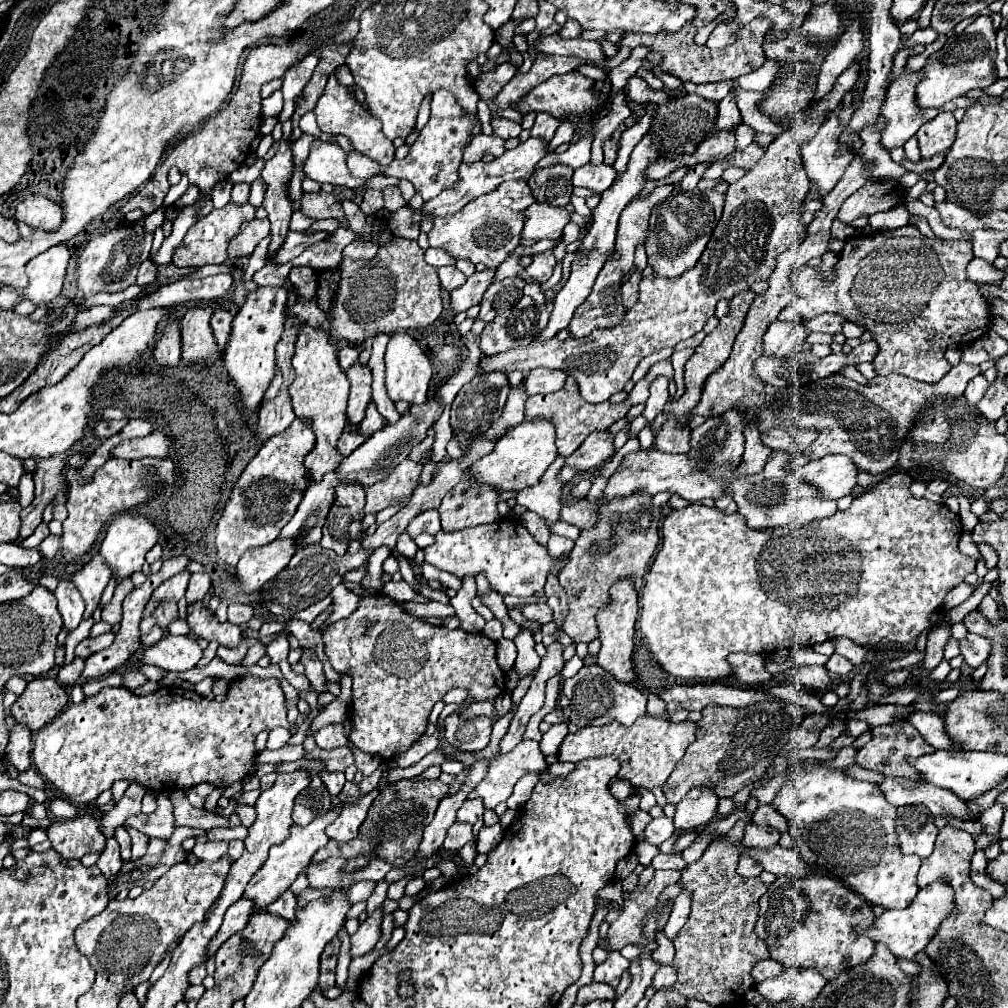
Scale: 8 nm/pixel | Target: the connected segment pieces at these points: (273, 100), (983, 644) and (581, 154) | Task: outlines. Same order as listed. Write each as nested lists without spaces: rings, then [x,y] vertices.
[[[276,90],[271,96],[262,100],[261,115],[263,118],[278,116],[284,104],[282,90]]]
[[[968,634],[960,640],[960,654],[964,656],[968,666],[978,668],[990,656],[990,640],[978,634]]]
[[[590,134],[588,138],[580,138],[578,142],[570,144],[570,148],[564,154],[557,154],[555,152],[548,154],[536,165],[533,173],[537,170],[553,166],[556,164],[563,164],[570,166],[570,168],[580,168],[582,164],[586,164],[590,160],[590,146],[592,146],[592,138],[594,134]]]

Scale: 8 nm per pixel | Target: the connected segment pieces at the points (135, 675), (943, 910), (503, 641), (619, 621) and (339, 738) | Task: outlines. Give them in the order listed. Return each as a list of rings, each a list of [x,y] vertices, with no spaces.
[[[126,672],[124,676],[124,686],[128,690],[136,690],[138,686],[144,686],[148,682],[148,678],[142,672]]]
[[[934,882],[934,884],[928,884],[926,888],[922,888],[916,894],[914,902],[910,906],[906,906],[904,910],[884,910],[884,914],[878,916],[870,928],[854,926],[854,932],[864,934],[864,936],[872,938],[874,942],[886,944],[888,950],[898,958],[912,960],[918,952],[922,952],[926,948],[926,942],[932,940],[932,936],[936,934],[936,928],[948,916],[952,904],[954,904],[952,888],[944,882]]]
[[[500,638],[498,640],[498,664],[504,670],[510,670],[514,666],[514,660],[516,660],[516,646],[514,646],[514,642],[508,640],[508,638]]]
[[[624,578],[614,582],[610,588],[610,602],[602,606],[596,614],[596,624],[600,630],[600,652],[598,652],[598,664],[612,672],[620,682],[632,682],[634,670],[632,670],[632,648],[634,648],[634,622],[638,618],[638,590],[634,588],[634,578]]]
[[[328,724],[328,726],[320,728],[314,738],[316,738],[318,748],[322,748],[322,750],[332,750],[332,748],[348,744],[342,724]]]

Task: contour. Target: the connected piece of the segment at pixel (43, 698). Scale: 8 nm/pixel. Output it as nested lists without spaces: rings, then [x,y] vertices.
[[[34,678],[26,684],[24,694],[10,708],[12,718],[28,726],[30,732],[38,732],[52,722],[68,704],[68,694],[62,684],[52,678]]]

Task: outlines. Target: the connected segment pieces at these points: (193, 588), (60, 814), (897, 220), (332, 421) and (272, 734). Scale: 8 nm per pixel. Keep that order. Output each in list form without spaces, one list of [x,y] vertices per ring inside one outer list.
[[[206,572],[202,574],[192,574],[190,576],[190,582],[188,582],[188,590],[186,590],[186,602],[188,606],[202,600],[204,594],[208,592],[210,588],[210,576]]]
[[[62,799],[50,801],[49,809],[57,819],[67,820],[75,818],[78,815],[76,807]]]
[[[904,204],[894,206],[888,212],[878,212],[870,218],[870,230],[872,232],[884,232],[884,230],[892,230],[904,227],[909,224],[909,214]]]
[[[304,322],[298,324],[298,344],[292,358],[292,368],[296,370],[296,378],[290,384],[292,406],[298,418],[310,418],[312,430],[316,434],[314,450],[304,458],[306,472],[310,474],[310,482],[318,482],[330,470],[338,468],[342,462],[342,454],[336,450],[336,442],[346,428],[346,402],[350,392],[350,382],[344,370],[338,364],[338,346],[332,342],[330,334],[322,328],[310,328]]]
[[[278,727],[271,730],[268,734],[266,749],[278,750],[287,744],[291,734],[286,728]]]

